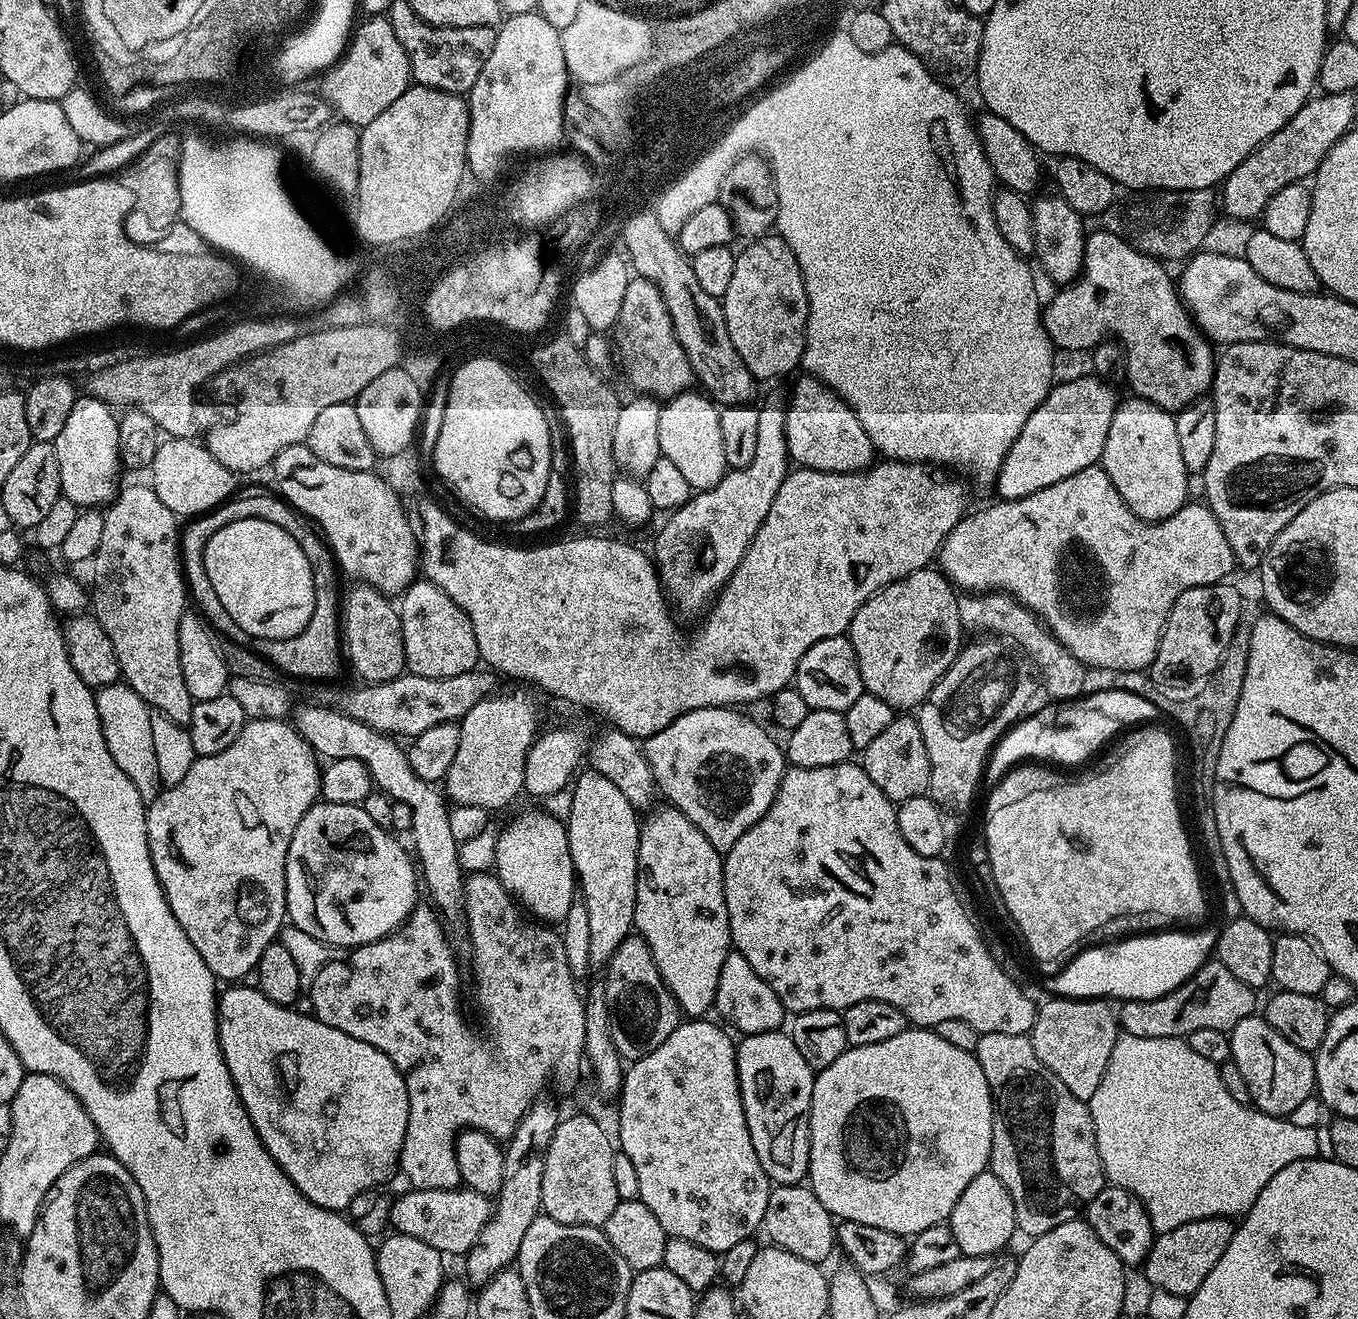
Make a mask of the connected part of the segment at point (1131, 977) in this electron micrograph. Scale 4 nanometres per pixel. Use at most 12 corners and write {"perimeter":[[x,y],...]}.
{"perimeter":[[1164,930],[1078,952],[1063,999],[1153,1000],[1208,962],[1219,931]]}

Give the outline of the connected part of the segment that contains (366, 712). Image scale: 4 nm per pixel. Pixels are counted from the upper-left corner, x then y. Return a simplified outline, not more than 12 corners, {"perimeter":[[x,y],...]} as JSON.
{"perimeter":[[491,671],[405,674],[346,693],[348,716],[396,738],[459,722]]}

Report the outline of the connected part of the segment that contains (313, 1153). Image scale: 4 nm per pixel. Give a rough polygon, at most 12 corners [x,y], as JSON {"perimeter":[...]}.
{"perimeter":[[259,987],[220,1053],[278,1166],[346,1210],[397,1171],[402,1074]]}

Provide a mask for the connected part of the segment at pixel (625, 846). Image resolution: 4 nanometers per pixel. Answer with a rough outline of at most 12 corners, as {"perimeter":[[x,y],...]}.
{"perimeter":[[577,775],[566,827],[588,964],[634,928],[642,820],[610,778]]}

